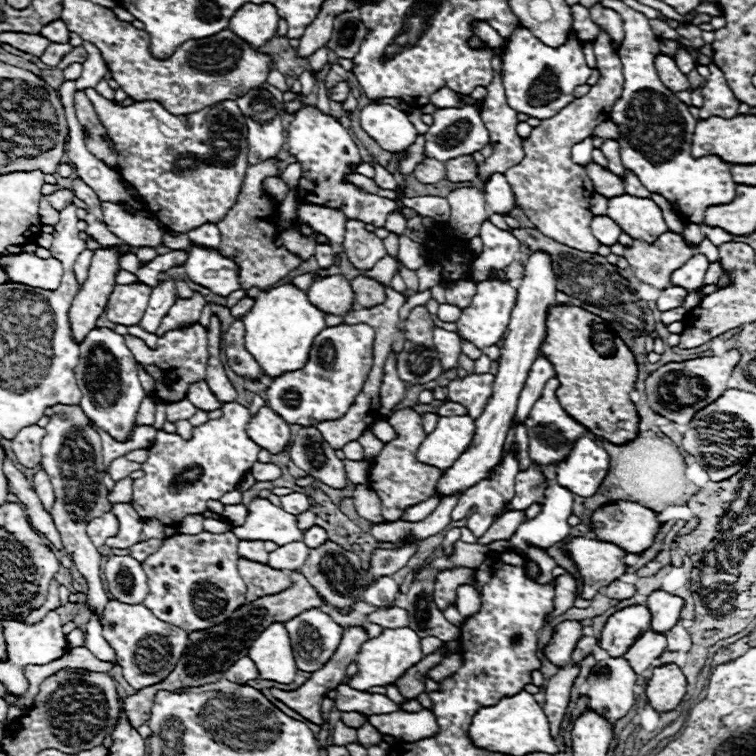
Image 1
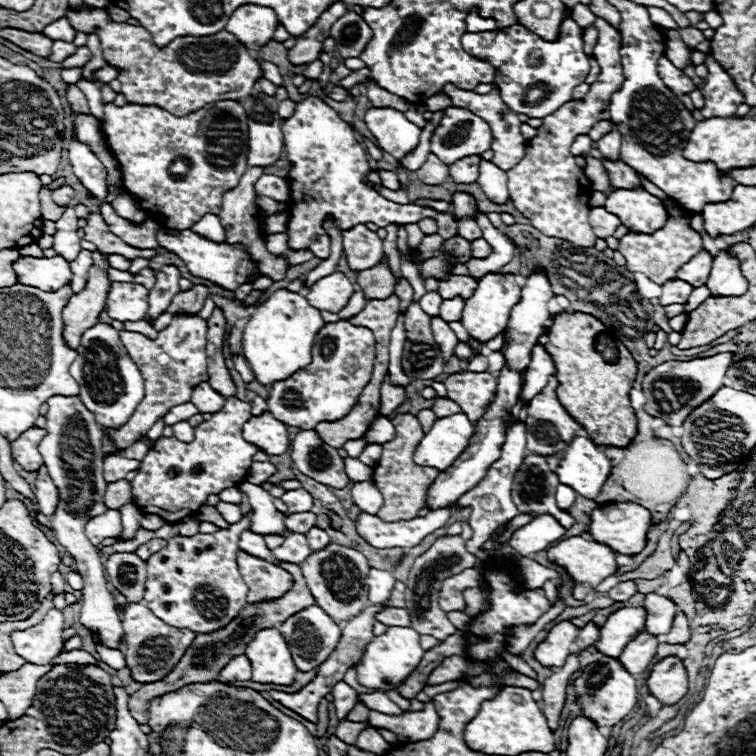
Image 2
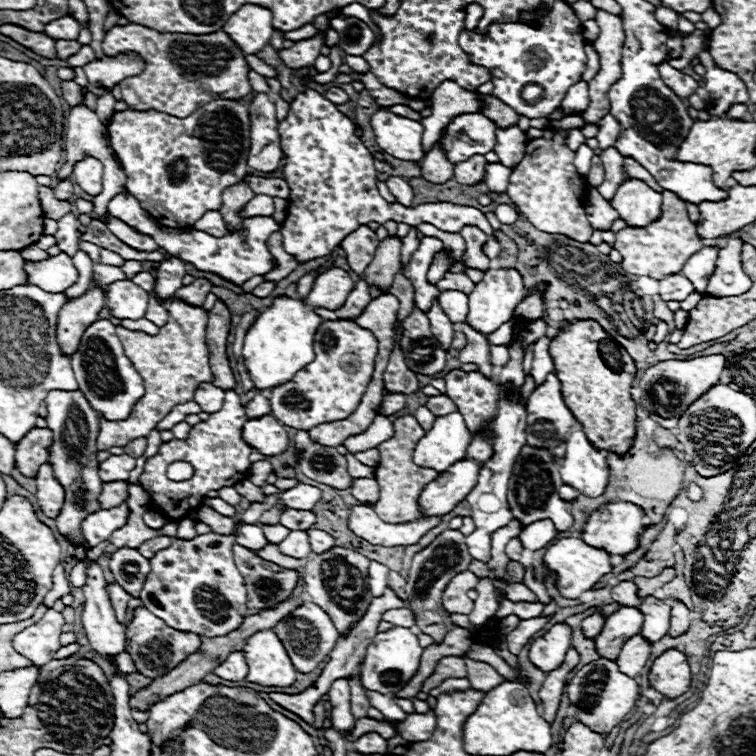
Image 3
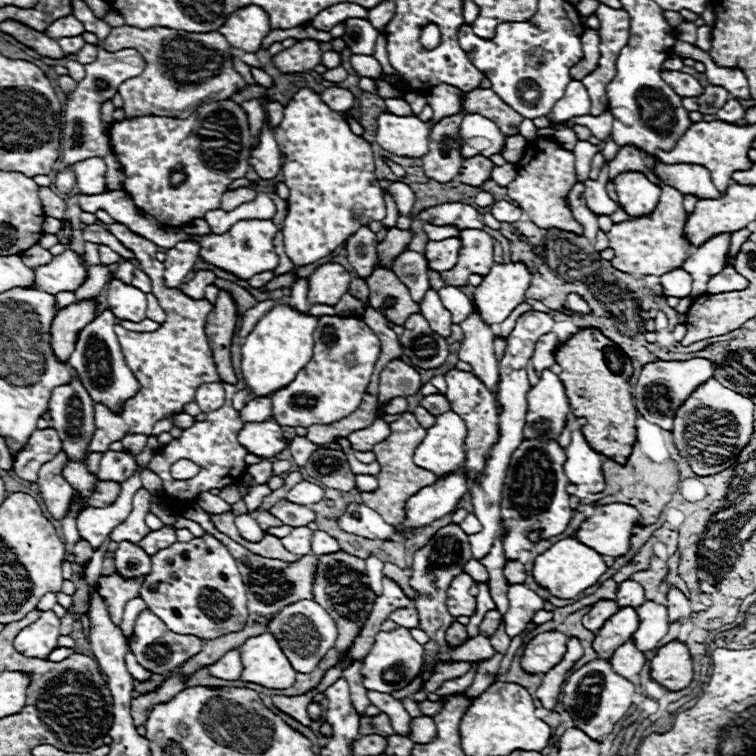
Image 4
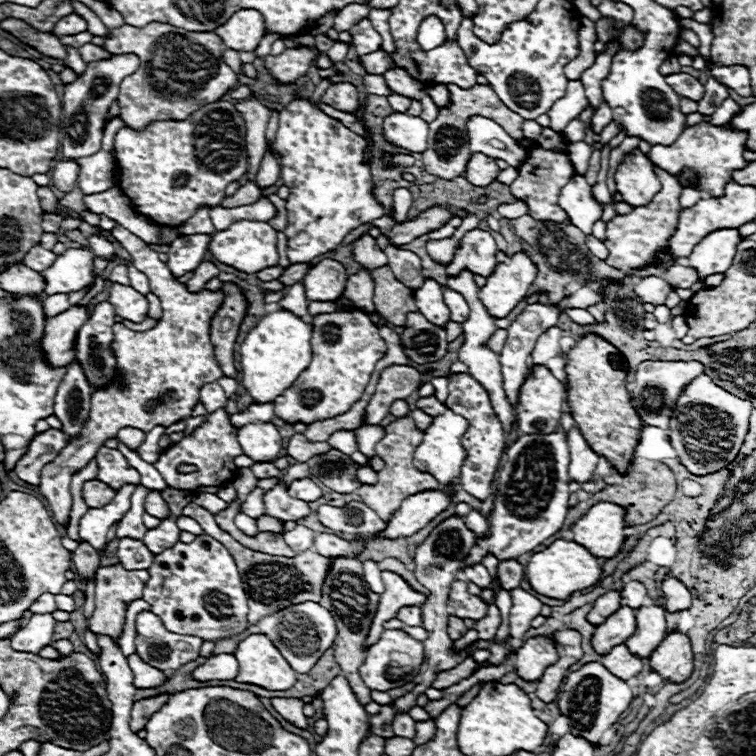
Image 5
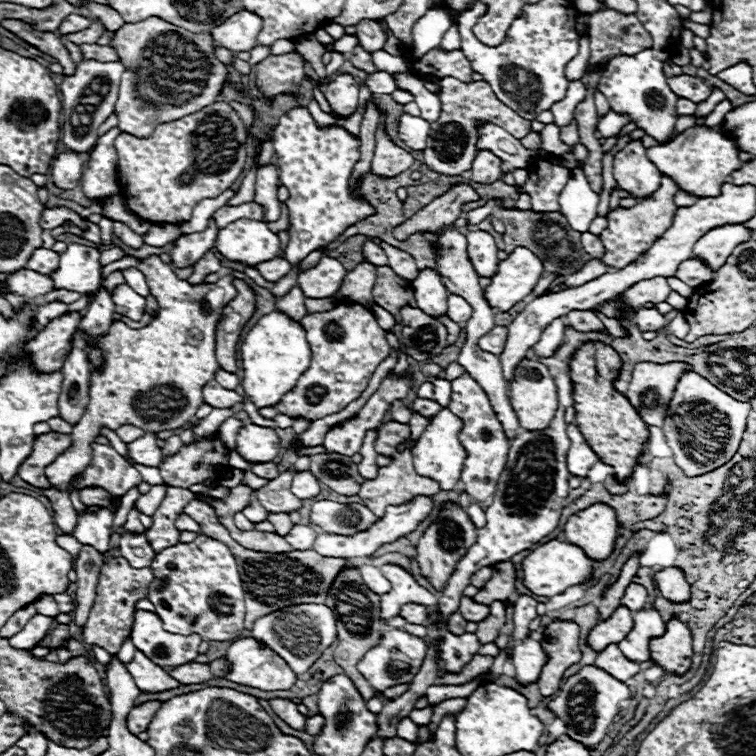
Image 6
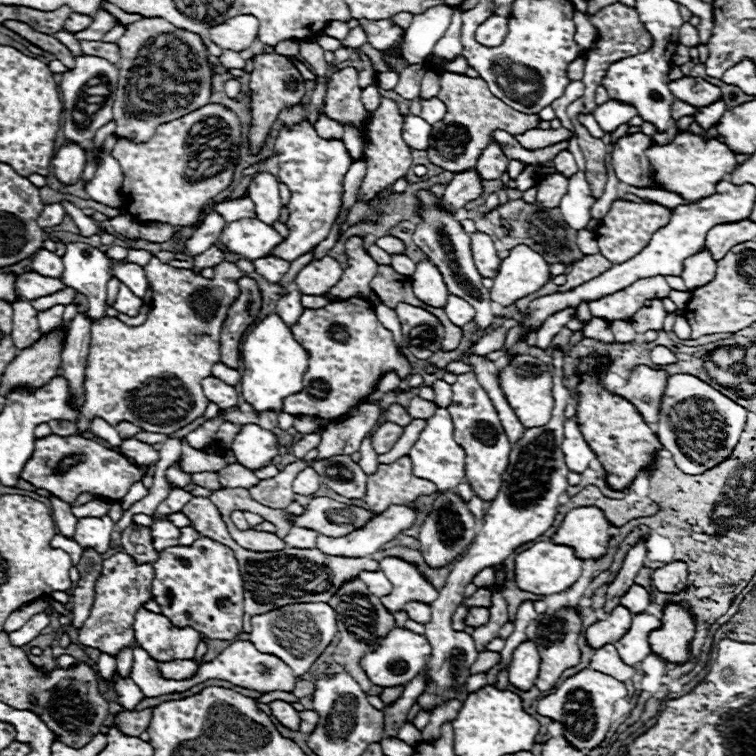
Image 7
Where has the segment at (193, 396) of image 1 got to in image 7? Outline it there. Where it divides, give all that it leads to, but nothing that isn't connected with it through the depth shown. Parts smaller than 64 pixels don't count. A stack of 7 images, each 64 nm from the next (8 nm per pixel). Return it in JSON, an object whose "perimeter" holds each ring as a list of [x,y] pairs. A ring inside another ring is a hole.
{"perimeter":[[[208,376],[202,382],[202,388],[204,388],[204,396],[210,402],[218,404],[220,408],[224,408],[224,410],[234,408],[238,404],[238,400],[240,400],[240,396],[238,396],[238,392],[236,392],[234,386],[226,386],[218,378],[214,378],[214,376]]]}

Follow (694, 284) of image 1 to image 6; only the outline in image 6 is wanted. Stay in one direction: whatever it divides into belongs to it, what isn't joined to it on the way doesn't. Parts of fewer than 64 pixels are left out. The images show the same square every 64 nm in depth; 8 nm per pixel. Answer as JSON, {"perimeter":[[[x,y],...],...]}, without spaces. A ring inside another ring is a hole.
{"perimeter":[[[742,224],[714,228],[696,242],[692,258],[700,258],[710,270],[716,272],[724,266],[732,250],[746,240],[750,240],[750,230],[746,230]]]}

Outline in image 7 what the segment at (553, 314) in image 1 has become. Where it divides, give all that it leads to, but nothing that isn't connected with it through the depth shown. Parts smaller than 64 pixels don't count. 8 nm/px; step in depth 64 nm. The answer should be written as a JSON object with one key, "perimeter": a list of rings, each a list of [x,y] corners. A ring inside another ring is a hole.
{"perimeter":[[[588,356],[580,358],[580,364],[576,366],[576,374],[580,376],[578,384],[578,406],[576,406],[576,420],[580,426],[580,432],[584,440],[590,444],[598,460],[608,472],[608,484],[614,490],[626,488],[636,474],[650,466],[654,462],[654,452],[660,448],[660,442],[656,434],[648,428],[648,424],[642,420],[638,410],[622,396],[612,394],[600,384],[600,378],[596,374],[596,364],[604,362],[604,356]]]}

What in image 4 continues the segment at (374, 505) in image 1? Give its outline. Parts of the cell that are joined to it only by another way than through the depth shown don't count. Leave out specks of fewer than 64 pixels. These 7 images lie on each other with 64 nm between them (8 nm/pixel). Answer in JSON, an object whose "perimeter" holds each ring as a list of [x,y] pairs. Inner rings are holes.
{"perimeter":[[[366,474],[356,476],[356,490],[358,492],[374,492],[376,488],[378,488],[376,476],[366,476]]]}

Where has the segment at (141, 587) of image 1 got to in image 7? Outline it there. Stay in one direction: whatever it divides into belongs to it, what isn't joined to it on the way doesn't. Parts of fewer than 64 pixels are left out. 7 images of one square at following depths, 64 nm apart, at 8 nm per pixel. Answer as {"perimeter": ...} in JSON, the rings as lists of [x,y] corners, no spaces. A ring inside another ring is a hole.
{"perimeter":[[[130,524],[122,532],[122,550],[126,554],[130,554],[136,564],[144,564],[144,562],[158,560],[158,552],[152,546],[150,528],[146,528],[146,526]]]}

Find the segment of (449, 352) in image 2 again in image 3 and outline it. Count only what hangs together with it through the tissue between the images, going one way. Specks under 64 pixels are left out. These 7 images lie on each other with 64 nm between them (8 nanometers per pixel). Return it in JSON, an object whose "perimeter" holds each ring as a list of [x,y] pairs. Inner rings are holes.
{"perimeter":[[[434,302],[434,306],[430,308],[430,312],[426,312],[428,320],[430,320],[430,328],[434,332],[434,338],[442,344],[444,350],[450,350],[450,344],[454,340],[454,328],[452,322],[448,320],[448,316],[442,312],[440,304]]]}

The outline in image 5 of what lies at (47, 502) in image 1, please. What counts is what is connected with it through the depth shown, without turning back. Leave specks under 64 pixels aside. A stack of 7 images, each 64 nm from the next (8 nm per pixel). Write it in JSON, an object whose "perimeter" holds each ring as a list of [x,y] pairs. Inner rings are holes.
{"perimeter":[[[116,224],[110,230],[110,236],[130,252],[132,264],[140,272],[146,272],[146,276],[150,276],[150,288],[162,304],[162,318],[152,330],[146,332],[126,330],[126,326],[120,326],[120,322],[114,324],[114,352],[124,384],[128,384],[128,390],[120,390],[120,386],[114,384],[102,392],[94,392],[90,420],[82,430],[82,438],[70,442],[40,472],[40,494],[48,500],[52,518],[58,524],[66,524],[72,508],[72,474],[82,470],[88,464],[88,460],[94,458],[98,448],[104,446],[106,440],[116,438],[118,430],[128,426],[138,428],[142,432],[150,432],[158,424],[170,426],[182,420],[184,416],[190,418],[194,404],[198,404],[198,388],[202,388],[206,380],[218,380],[218,376],[222,376],[208,336],[210,318],[216,314],[224,300],[222,292],[186,292],[186,286],[172,278],[170,270],[158,258],[158,252],[150,248],[150,244],[146,244],[132,232],[126,232],[126,228],[122,228],[120,224]]]}

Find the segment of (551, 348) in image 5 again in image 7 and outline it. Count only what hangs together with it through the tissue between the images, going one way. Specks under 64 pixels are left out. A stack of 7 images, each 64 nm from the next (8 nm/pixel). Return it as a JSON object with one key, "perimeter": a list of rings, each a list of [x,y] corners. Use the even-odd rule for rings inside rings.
{"perimeter":[[[566,310],[566,312],[558,312],[558,314],[554,314],[554,316],[550,316],[548,320],[546,320],[546,324],[540,328],[540,332],[538,332],[538,338],[536,338],[536,346],[538,348],[542,348],[542,350],[546,350],[546,348],[550,348],[552,346],[552,338],[566,326],[566,322],[570,320],[570,316],[574,314],[576,310]]]}

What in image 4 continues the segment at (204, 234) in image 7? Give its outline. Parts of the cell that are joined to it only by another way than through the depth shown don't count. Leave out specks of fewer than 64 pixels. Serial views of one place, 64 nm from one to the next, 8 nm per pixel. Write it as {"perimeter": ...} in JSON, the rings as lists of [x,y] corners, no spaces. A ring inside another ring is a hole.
{"perimeter":[[[180,242],[174,250],[166,252],[164,282],[168,288],[178,288],[182,284],[182,278],[198,262],[198,250],[200,246],[194,242]]]}

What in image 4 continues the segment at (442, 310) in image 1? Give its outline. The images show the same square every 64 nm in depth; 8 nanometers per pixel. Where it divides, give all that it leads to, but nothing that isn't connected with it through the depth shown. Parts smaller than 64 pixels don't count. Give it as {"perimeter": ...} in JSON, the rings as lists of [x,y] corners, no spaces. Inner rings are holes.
{"perimeter":[[[440,288],[438,290],[440,294],[440,300],[444,304],[444,308],[452,314],[452,322],[454,324],[460,324],[462,320],[466,320],[472,312],[472,304],[470,304],[470,298],[458,290],[458,288]]]}

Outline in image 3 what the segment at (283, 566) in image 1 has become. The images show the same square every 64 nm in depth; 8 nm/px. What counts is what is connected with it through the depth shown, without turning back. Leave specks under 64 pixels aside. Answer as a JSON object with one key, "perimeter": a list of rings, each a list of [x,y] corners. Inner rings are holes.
{"perimeter":[[[290,532],[288,538],[278,544],[278,548],[282,554],[292,558],[306,558],[312,552],[306,532]]]}

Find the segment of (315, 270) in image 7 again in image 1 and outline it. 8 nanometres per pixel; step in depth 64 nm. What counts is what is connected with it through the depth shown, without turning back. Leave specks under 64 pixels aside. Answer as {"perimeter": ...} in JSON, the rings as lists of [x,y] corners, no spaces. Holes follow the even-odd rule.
{"perimeter":[[[336,274],[336,276],[326,276],[318,282],[314,282],[308,290],[308,300],[312,304],[318,304],[318,308],[322,308],[322,312],[326,314],[336,314],[342,316],[346,312],[352,310],[354,304],[354,290],[350,286],[350,282]]]}

